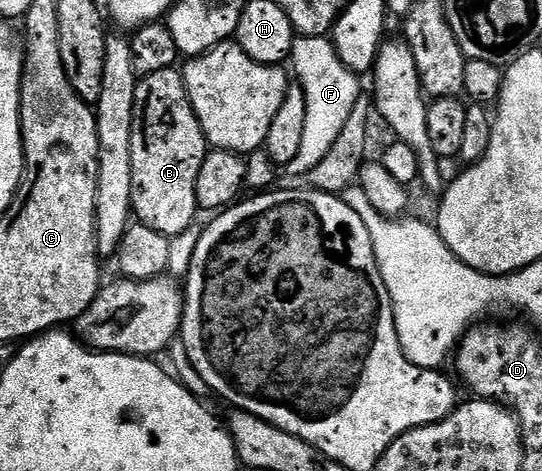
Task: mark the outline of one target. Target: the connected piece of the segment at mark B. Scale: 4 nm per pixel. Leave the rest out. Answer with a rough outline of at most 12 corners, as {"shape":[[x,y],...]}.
{"shape":[[180,69],[135,88],[136,221],[173,239],[199,218],[205,133]]}

